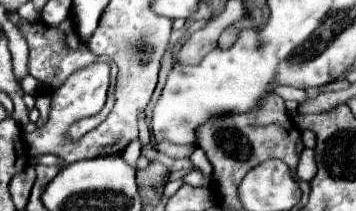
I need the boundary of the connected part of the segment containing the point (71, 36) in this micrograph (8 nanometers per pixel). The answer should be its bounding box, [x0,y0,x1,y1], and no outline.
[20,17,108,93]

